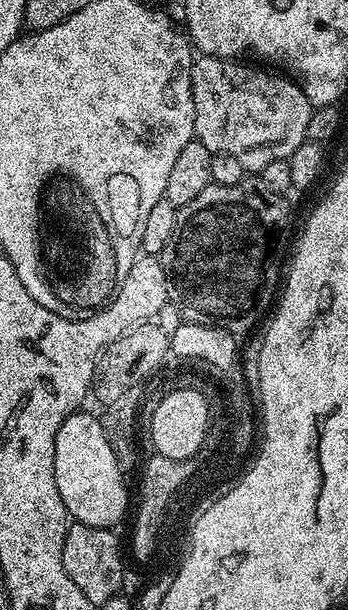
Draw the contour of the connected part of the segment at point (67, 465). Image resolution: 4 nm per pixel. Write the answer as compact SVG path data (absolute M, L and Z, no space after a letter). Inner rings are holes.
M86 410L73 412L55 434L55 486L63 498L66 513L76 523L100 528L113 528L129 508L126 473L121 472L98 417Z

